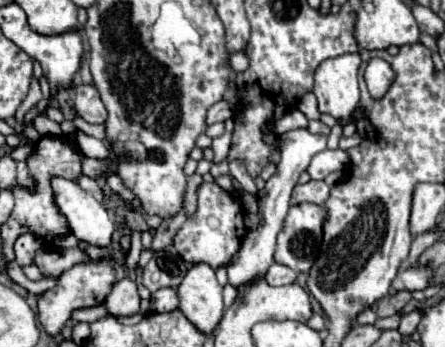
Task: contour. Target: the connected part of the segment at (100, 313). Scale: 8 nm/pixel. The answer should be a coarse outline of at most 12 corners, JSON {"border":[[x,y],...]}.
{"border":[[102,304],[80,308],[72,314],[78,322],[96,322],[106,318],[108,310]]}

